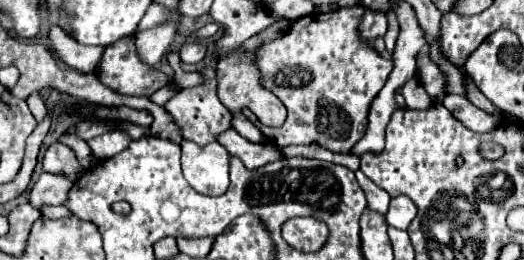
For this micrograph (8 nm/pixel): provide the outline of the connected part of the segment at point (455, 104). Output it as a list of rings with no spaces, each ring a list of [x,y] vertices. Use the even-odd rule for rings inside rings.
[[[448,94],[442,104],[458,119],[465,127],[476,133],[486,133],[496,129],[502,121],[502,115],[498,111],[486,113],[472,105],[464,95]]]

